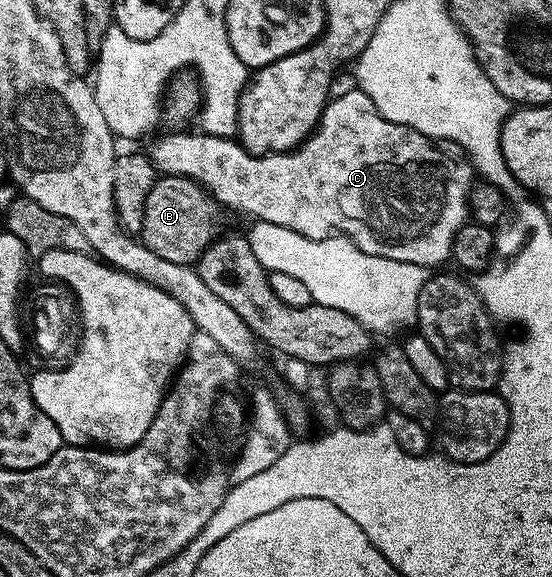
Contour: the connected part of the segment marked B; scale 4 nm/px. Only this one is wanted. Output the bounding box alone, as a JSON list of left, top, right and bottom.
[141,175,221,265]

